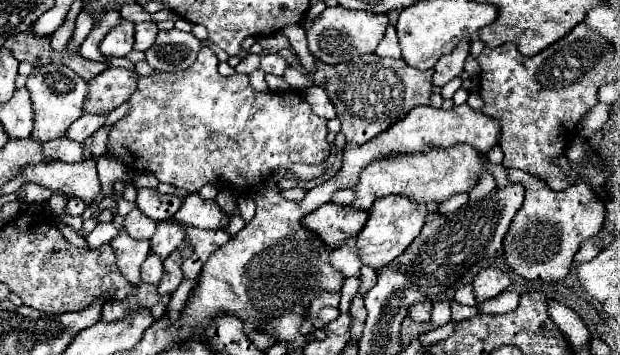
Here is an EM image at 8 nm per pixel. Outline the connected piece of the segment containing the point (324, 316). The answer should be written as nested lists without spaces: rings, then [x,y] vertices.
[[[326,306],[326,308],[322,308],[320,312],[318,312],[318,316],[312,320],[312,324],[314,324],[314,328],[326,328],[330,322],[334,322],[336,318],[340,316],[340,310],[336,310],[336,308],[332,308],[332,306]]]

